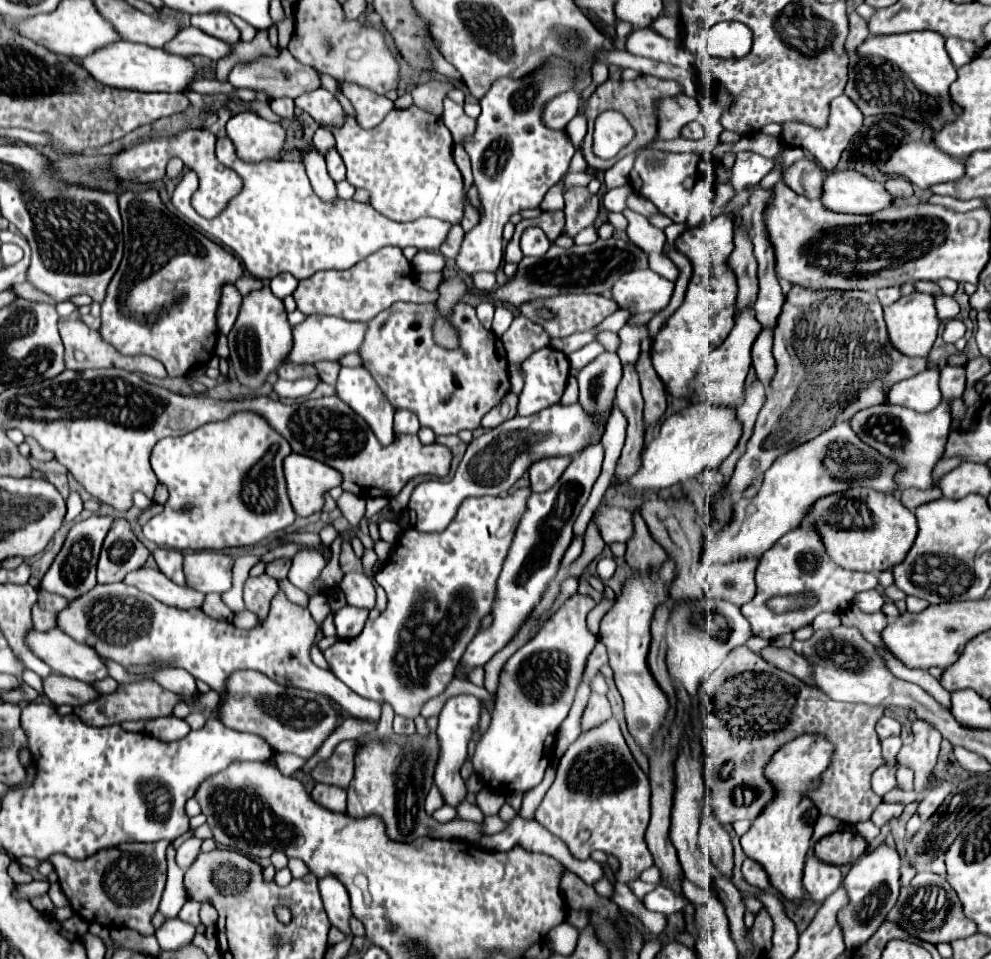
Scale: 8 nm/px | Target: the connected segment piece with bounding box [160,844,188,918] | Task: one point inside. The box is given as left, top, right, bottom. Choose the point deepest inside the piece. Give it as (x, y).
(174, 897)

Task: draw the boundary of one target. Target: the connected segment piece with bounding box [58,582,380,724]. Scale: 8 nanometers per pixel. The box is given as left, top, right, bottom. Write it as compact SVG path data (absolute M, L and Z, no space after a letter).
M124 582L106 586L98 584L92 592L76 598L58 614L58 628L74 640L92 646L102 658L110 658L124 668L144 664L184 668L196 680L202 680L212 690L216 690L220 694L220 704L228 694L226 680L232 672L258 670L276 680L280 686L312 690L332 698L352 718L368 720L374 724L380 720L378 702L356 696L356 692L344 686L336 676L332 676L332 672L312 664L308 650L314 644L318 624L312 620L308 608L292 604L282 590L272 600L268 620L262 626L246 632L238 630L234 624L210 618L200 608L178 610L160 604L156 598Z

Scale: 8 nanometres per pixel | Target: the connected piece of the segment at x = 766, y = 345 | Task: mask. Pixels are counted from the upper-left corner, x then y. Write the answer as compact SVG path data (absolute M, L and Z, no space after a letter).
M764 328L752 346L752 362L756 372L762 376L762 384L768 388L776 372L772 358L772 328Z

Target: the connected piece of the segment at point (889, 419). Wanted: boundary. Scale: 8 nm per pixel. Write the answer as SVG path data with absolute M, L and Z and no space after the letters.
M946 366L940 370L942 376L942 404L934 408L932 412L918 414L912 412L904 406L892 406L892 404L878 404L872 408L864 408L856 412L850 420L852 430L858 434L860 440L864 440L868 446L876 448L882 456L888 456L890 460L896 460L898 472L896 472L896 486L898 492L906 488L936 488L938 482L934 480L934 466L942 460L944 456L944 446L948 442L950 434L950 404L954 398L960 398L964 394L965 371L962 368Z

